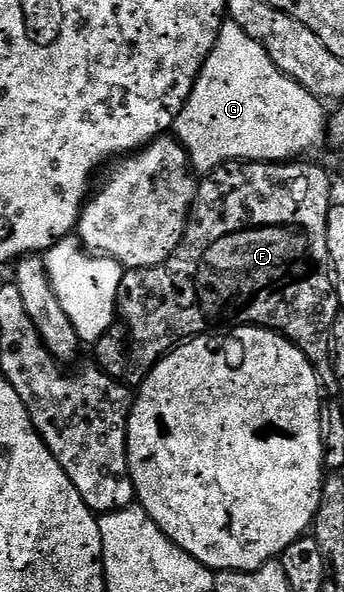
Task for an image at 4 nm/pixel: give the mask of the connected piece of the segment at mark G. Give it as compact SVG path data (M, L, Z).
M228 20L223 23L221 30L218 32L217 42L210 52L210 56L204 61L204 67L200 70L200 74L196 77L196 83L192 89L192 95L188 98L188 103L185 104L183 112L178 116L174 127L175 137L184 145L188 151L188 159L192 161L193 171L207 172L216 170L223 166L225 162L282 162L285 160L295 159L297 156L304 156L307 150L312 150L321 141L326 138L326 110L322 107L321 99L315 98L310 92L306 92L306 88L302 88L302 84L298 84L290 76L283 74L276 67L274 60L270 60L270 56L264 51L264 46L258 44L258 40L254 40L250 36L246 36L246 32L242 32L242 28L238 28L238 24L234 24Z

